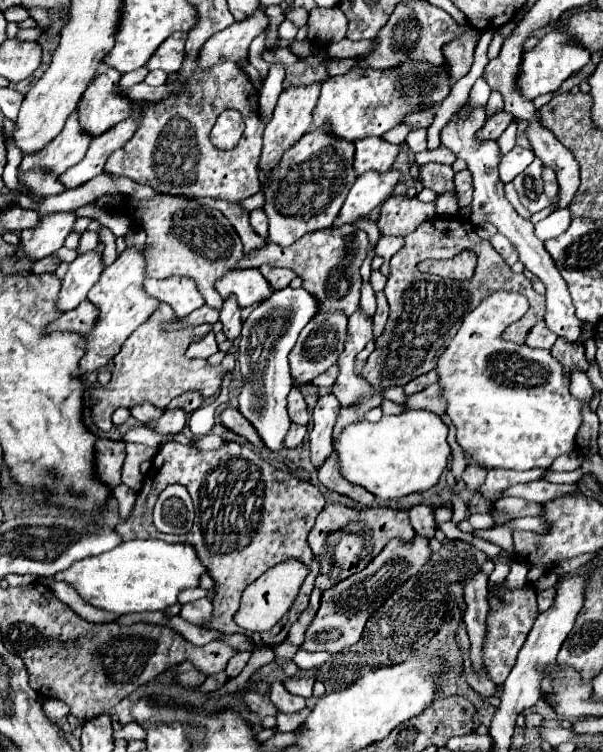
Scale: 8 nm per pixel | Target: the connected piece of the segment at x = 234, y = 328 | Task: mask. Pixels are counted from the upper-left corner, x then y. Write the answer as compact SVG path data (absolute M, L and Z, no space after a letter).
M229 296L223 302L219 322L223 324L223 332L227 334L229 340L235 340L241 332L241 314L239 314L239 304L235 304L235 296Z

